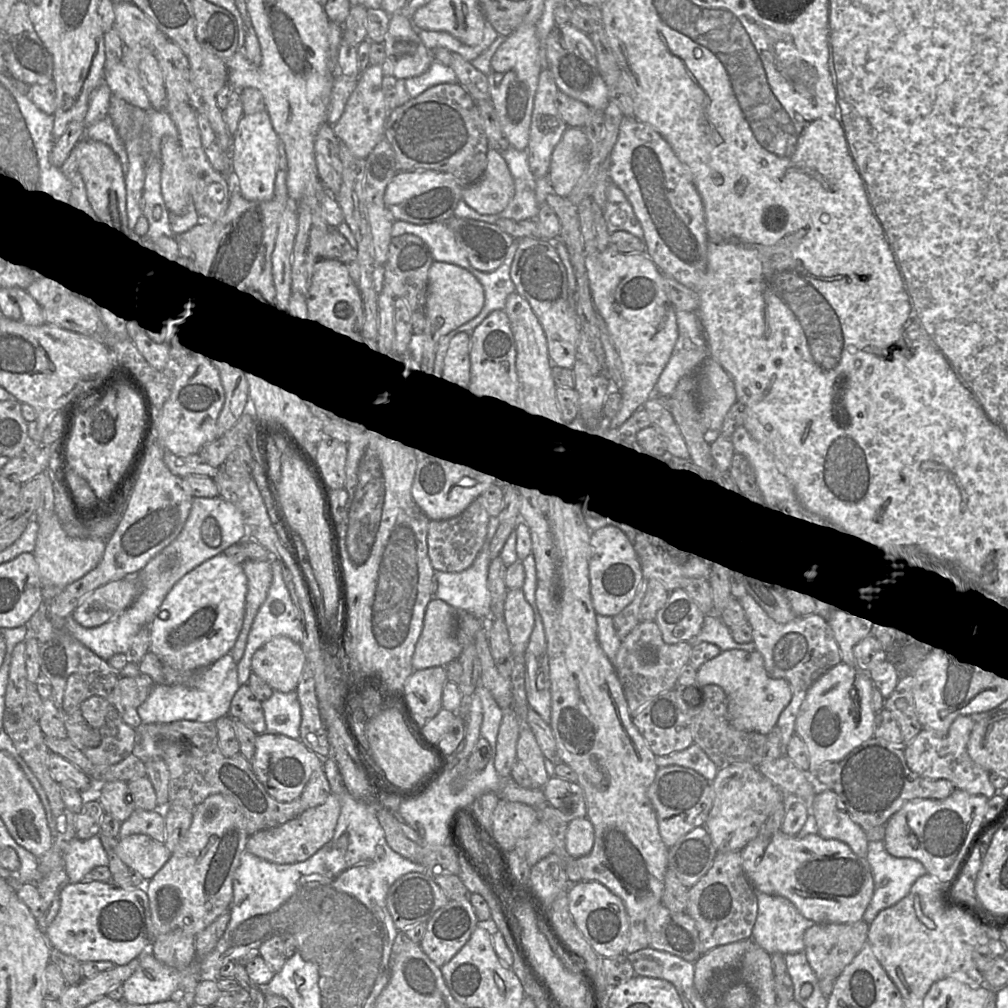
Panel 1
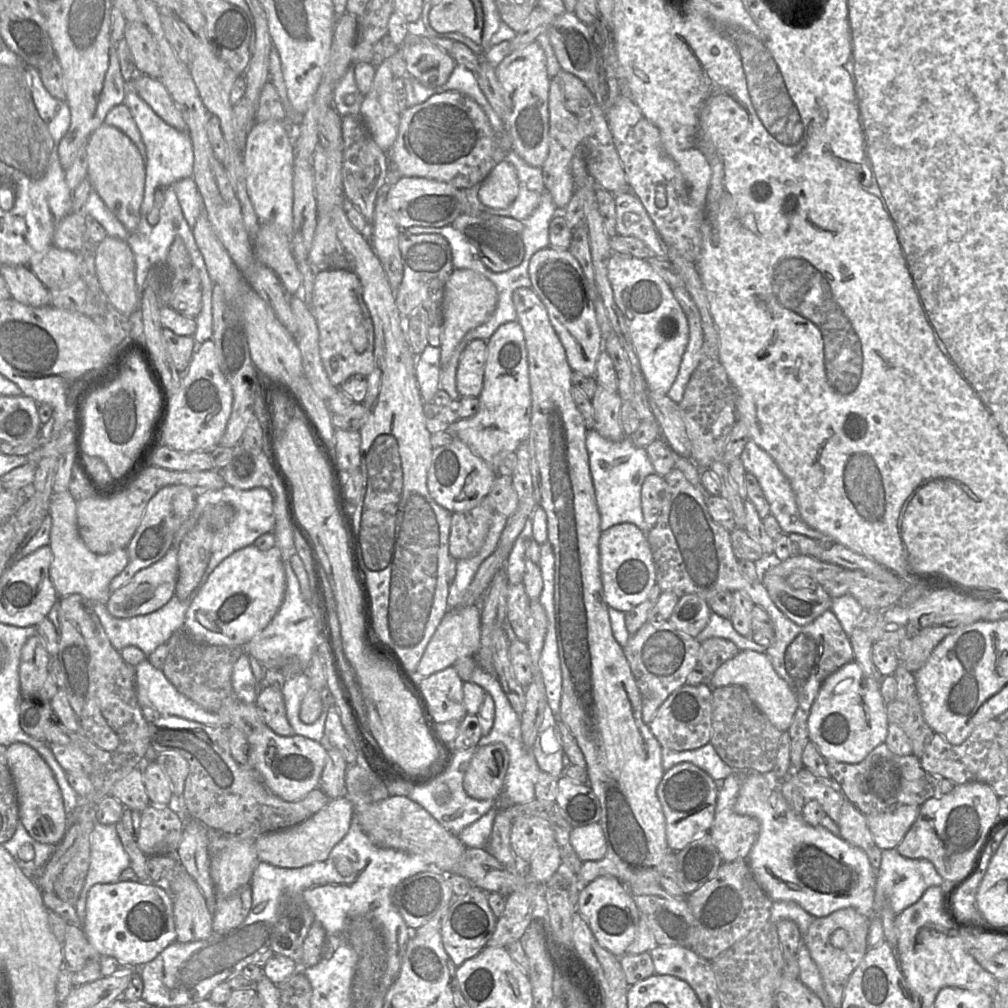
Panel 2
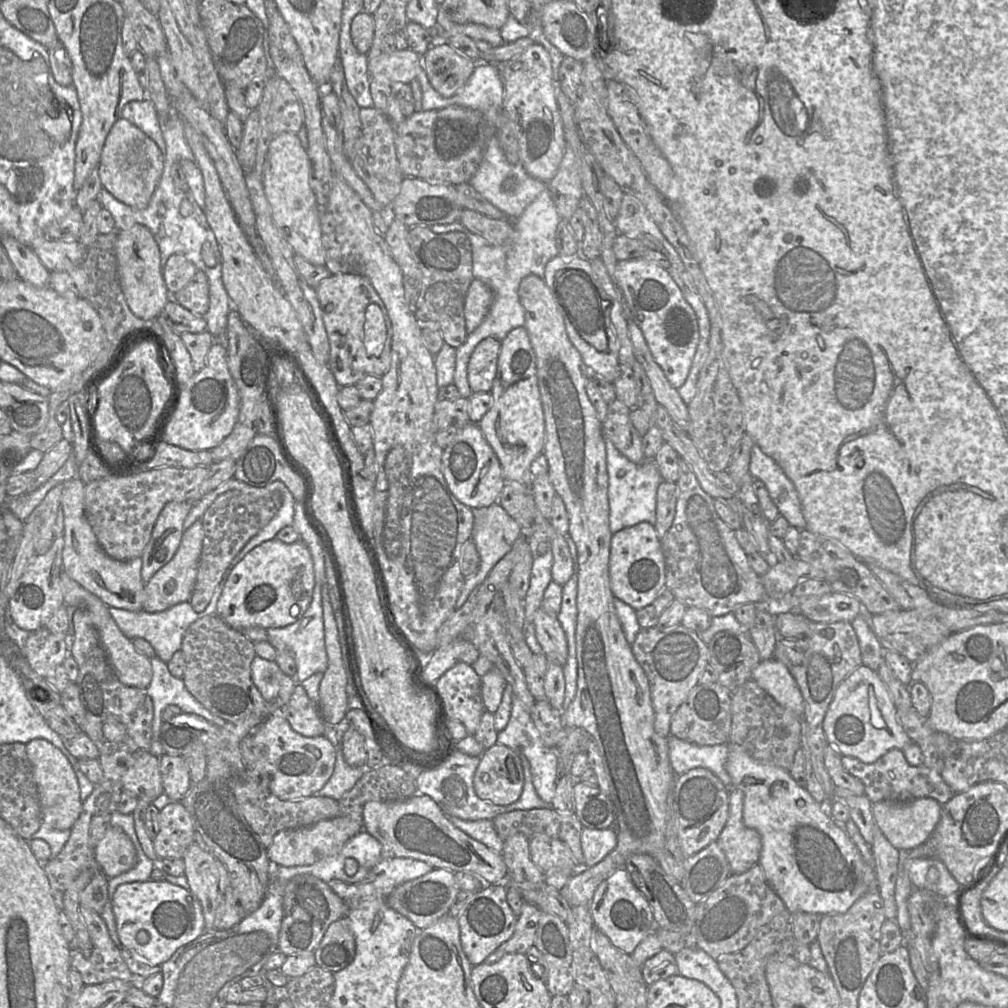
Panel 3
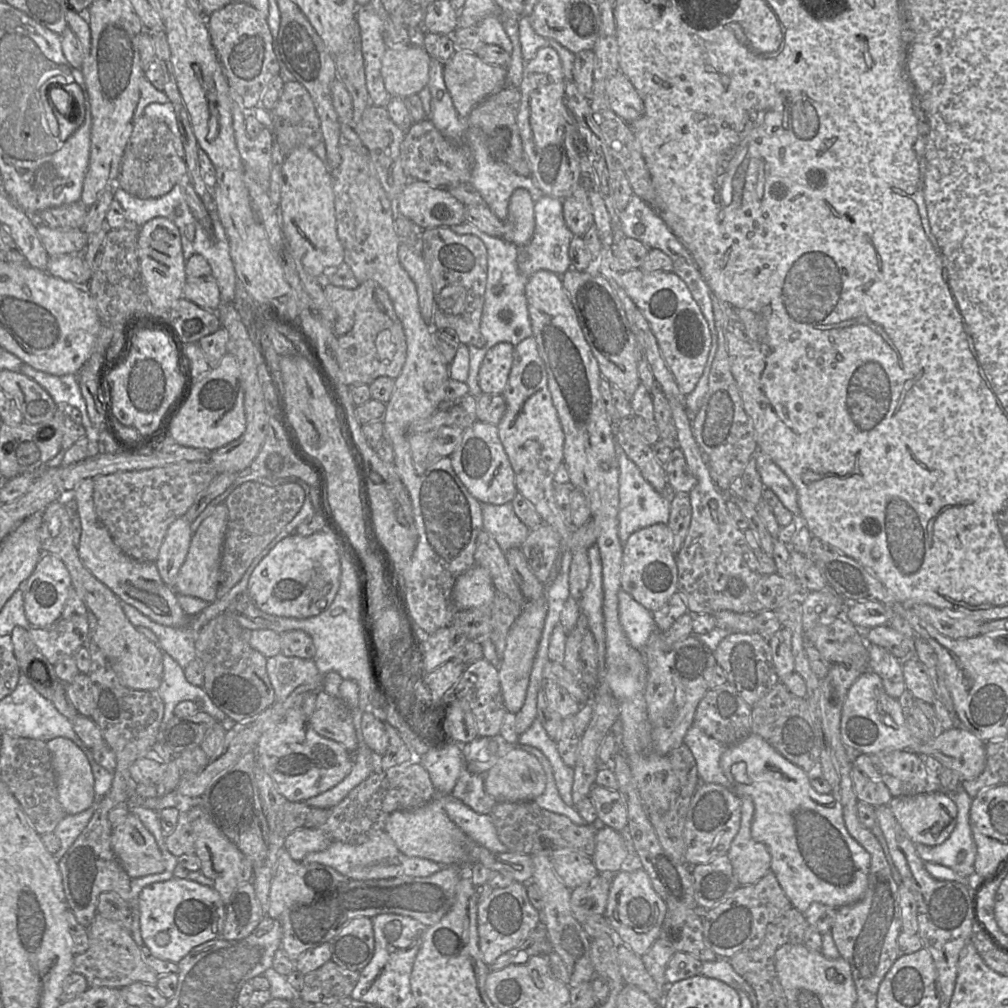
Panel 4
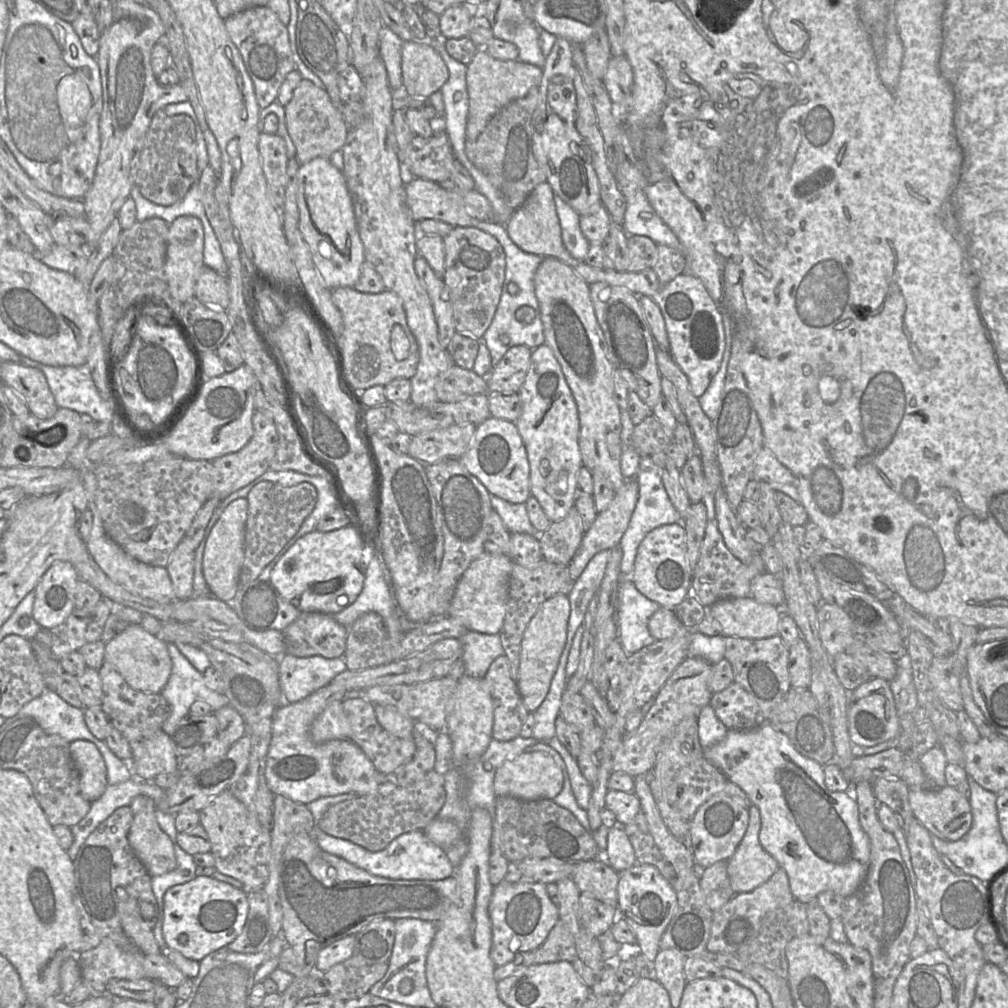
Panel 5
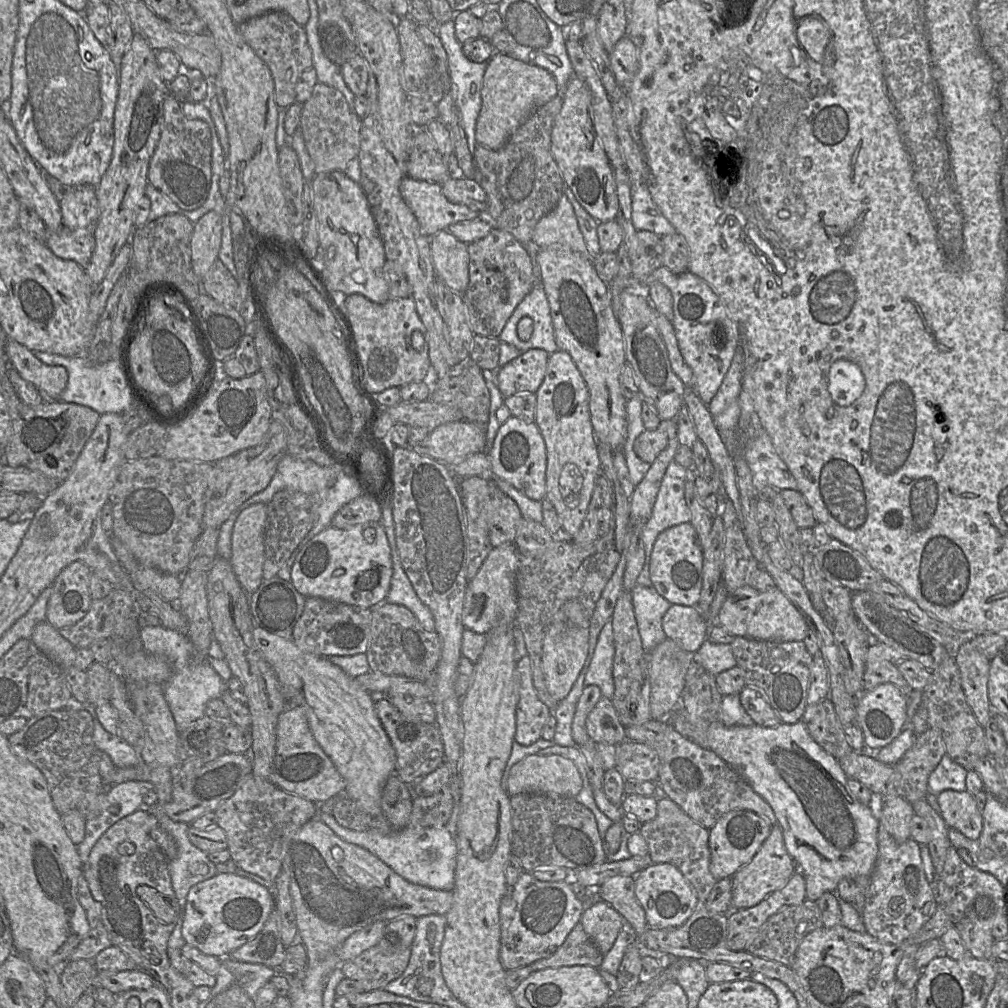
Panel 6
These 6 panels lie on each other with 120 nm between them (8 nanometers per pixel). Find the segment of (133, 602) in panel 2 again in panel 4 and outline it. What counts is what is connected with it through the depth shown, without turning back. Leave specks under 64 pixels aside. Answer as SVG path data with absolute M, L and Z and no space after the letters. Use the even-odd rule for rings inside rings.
M222 503L216 506L215 511L208 516L192 535L187 557L180 568L173 589L178 595L190 595L208 603L217 599L220 577L220 562L224 544L228 508Z

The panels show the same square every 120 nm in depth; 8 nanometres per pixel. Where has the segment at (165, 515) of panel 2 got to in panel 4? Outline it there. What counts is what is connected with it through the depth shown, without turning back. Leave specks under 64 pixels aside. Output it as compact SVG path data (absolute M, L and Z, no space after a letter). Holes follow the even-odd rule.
M184 516L168 528L155 564L163 581L174 586L191 544L192 531Z

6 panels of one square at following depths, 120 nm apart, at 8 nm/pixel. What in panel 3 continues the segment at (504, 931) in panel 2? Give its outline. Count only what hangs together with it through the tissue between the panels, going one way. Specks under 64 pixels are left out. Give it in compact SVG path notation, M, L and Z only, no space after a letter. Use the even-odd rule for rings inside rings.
M530 903L521 906L520 914L516 917L515 928L512 936L502 943L485 960L492 964L499 961L503 956L512 953L523 953L534 945L538 922L542 911Z

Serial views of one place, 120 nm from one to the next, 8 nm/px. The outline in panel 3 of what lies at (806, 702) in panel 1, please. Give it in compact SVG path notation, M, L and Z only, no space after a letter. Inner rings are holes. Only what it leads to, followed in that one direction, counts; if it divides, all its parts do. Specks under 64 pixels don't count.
M861 665L837 688L823 720L828 745L842 756L851 756L872 763L889 750L913 743L897 716L897 707L883 681L872 669Z

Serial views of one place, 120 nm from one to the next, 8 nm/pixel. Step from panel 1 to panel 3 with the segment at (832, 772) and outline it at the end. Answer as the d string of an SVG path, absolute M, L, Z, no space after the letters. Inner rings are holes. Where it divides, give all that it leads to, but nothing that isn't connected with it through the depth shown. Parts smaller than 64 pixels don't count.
M892 749L872 763L864 763L851 756L842 756L843 768L851 775L860 779L865 786L865 796L874 804L880 801L909 801L917 798L929 797L937 800L940 804L948 802L955 793L951 786L934 769L928 766L913 766L905 758L902 750Z

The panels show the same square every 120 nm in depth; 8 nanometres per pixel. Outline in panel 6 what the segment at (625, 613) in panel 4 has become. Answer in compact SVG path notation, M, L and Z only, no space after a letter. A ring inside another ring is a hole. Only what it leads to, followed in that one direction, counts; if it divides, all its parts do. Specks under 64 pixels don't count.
M635 585L631 593L632 606L643 649L650 653L665 638L662 618L673 605L652 587Z

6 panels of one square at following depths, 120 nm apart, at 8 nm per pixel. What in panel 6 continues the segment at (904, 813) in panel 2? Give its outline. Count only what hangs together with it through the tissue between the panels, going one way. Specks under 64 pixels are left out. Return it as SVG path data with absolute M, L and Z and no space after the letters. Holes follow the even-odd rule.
M945 790L934 797L934 803L949 829L956 829L969 839L979 838L983 816L973 794L966 790Z

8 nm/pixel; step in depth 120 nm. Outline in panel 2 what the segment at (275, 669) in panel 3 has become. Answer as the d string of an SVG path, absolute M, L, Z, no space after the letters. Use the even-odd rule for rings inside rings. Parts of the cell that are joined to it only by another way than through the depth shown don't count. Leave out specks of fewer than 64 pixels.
M243 654L236 661L232 671L232 687L242 702L254 703L265 671L261 663L249 655Z

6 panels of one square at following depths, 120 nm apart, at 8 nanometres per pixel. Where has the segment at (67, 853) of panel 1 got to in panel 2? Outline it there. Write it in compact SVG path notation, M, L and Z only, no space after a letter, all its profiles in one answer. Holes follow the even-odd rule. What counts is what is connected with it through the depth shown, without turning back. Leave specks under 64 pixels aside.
M96 824L90 837L90 861L85 878L89 889L97 883L115 883L120 874L130 868L130 858L124 850L115 824Z

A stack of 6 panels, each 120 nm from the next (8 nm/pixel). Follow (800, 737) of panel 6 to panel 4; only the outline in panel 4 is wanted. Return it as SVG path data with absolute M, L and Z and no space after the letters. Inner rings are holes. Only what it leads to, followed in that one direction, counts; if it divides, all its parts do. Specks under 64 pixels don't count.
M754 733L726 747L721 757L721 768L733 785L733 792L752 800L755 806L752 838L767 847L771 855L770 871L775 874L793 907L804 913L812 903L818 902L838 909L863 897L868 884L871 856L848 832L843 806L832 793L817 792L811 786L805 770L791 763L764 738Z

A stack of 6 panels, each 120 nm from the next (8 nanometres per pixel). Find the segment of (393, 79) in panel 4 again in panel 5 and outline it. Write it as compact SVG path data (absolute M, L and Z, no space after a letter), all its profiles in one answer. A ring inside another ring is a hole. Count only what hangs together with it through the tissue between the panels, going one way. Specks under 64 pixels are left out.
M404 41L401 77L408 96L428 98L440 90L449 72L441 56L427 42Z

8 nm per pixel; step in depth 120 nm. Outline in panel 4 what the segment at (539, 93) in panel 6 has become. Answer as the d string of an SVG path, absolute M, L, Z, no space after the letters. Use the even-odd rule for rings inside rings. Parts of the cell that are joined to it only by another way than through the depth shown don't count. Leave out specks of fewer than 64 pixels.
M457 49L453 56L444 63L443 78L453 105L458 115L466 120L475 106L488 96L505 87L507 69L504 66L490 65L476 53Z

